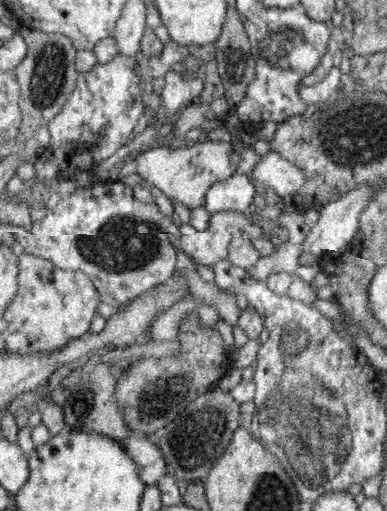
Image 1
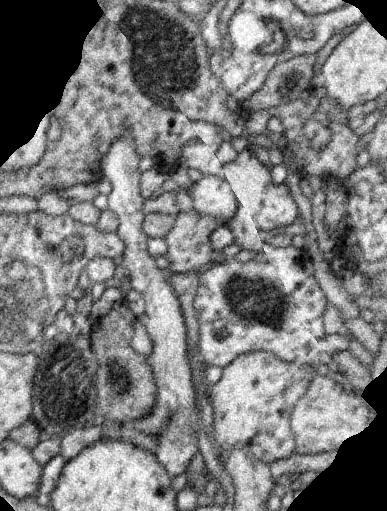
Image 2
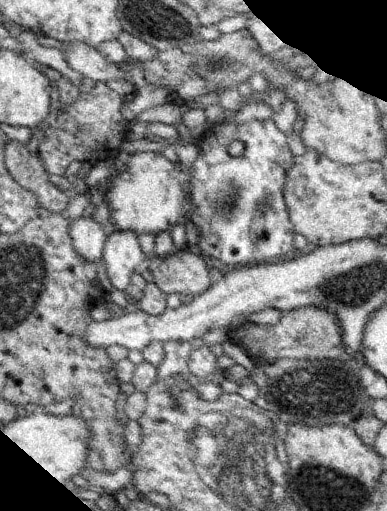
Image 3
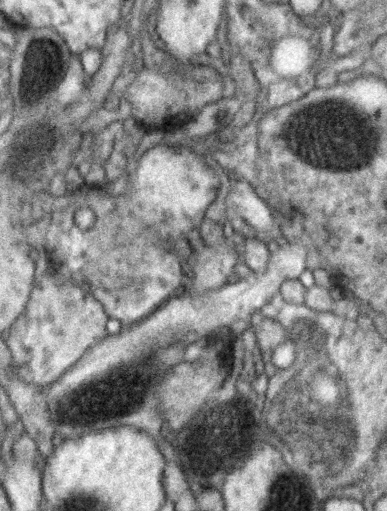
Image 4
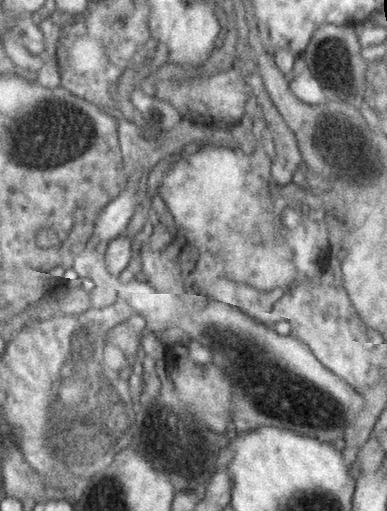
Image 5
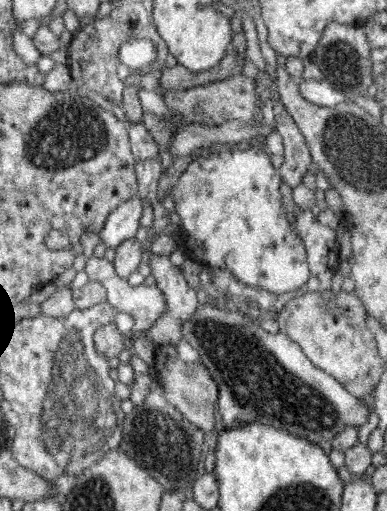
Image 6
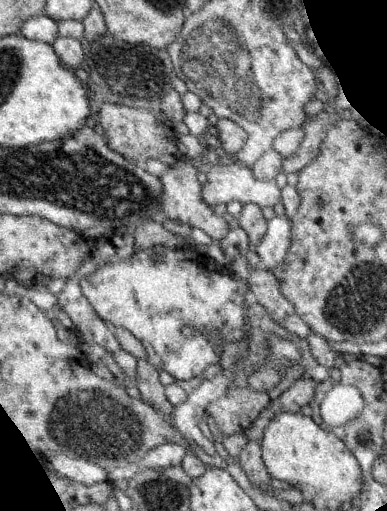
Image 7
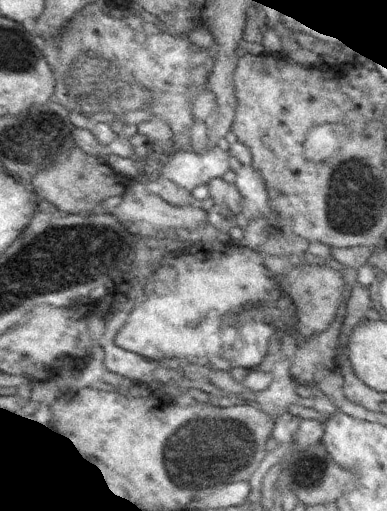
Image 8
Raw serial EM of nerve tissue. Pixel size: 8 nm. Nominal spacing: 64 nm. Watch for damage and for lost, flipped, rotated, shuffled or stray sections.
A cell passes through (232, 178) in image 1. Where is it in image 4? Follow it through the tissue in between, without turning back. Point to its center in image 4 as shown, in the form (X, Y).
(241, 202)

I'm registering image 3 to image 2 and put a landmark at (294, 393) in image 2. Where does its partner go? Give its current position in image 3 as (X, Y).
(319, 158)

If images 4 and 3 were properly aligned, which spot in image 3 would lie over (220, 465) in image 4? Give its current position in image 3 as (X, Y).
(333, 414)

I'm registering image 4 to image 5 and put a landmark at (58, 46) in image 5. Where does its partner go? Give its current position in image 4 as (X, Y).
(318, 48)

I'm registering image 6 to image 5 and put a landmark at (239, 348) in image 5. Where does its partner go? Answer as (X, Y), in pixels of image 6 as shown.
(229, 346)

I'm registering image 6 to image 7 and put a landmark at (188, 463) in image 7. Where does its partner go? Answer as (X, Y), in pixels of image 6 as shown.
(299, 77)

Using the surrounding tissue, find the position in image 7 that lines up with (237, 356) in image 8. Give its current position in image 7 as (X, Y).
(172, 363)

